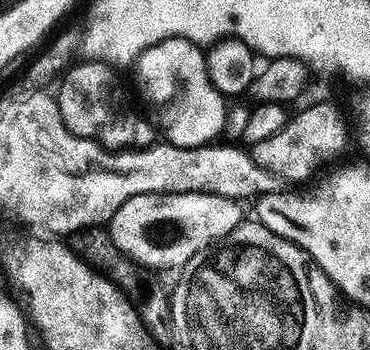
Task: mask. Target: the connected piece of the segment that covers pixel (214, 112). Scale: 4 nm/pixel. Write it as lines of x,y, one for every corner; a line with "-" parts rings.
168,39
151,45
137,59
135,72
137,71
137,87
141,95
157,107
157,119
159,131
163,134
164,142
173,143
176,147
208,147
214,142
213,139
222,134
225,129
225,114
227,110
226,96
211,81
205,64
205,51
200,46
186,39

